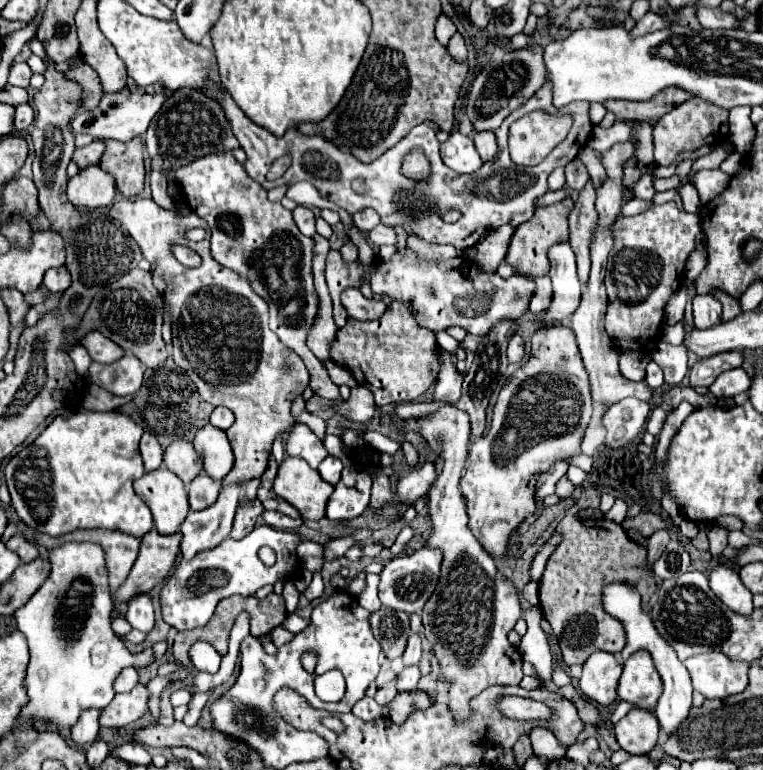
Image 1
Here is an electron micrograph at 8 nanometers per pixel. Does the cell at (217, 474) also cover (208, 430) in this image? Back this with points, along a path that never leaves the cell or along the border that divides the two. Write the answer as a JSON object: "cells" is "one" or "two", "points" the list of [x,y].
{"cells":"one","points":[[221,452]]}

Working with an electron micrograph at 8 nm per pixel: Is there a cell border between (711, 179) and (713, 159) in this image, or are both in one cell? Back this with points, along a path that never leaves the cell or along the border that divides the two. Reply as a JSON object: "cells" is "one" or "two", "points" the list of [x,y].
{"cells":"two","points":[[693,185],[695,184],[695,173],[698,173],[700,170],[703,169],[716,169],[720,167]]}

